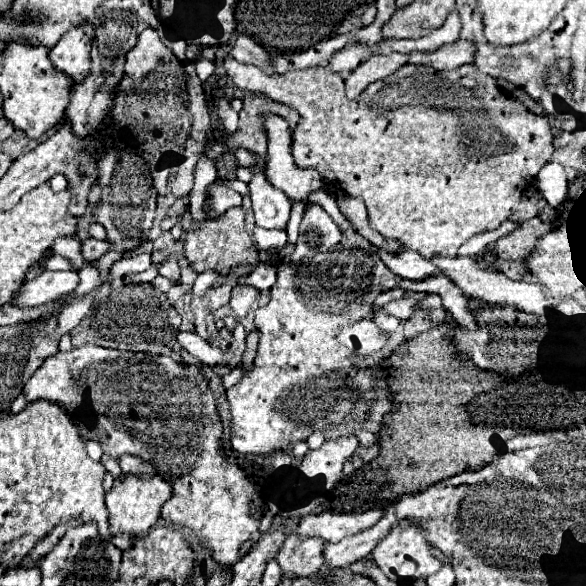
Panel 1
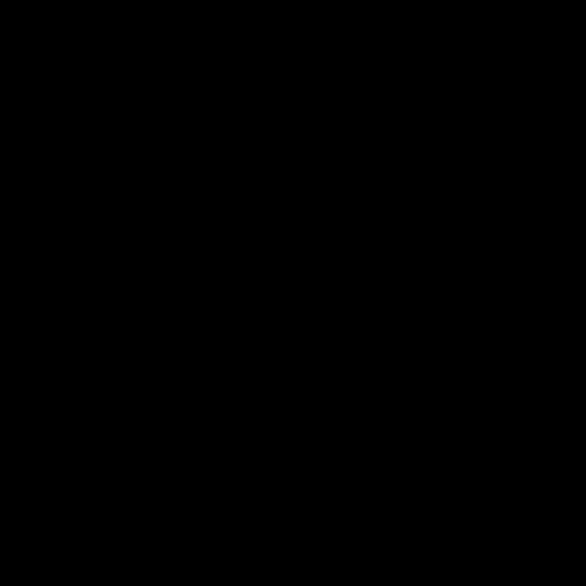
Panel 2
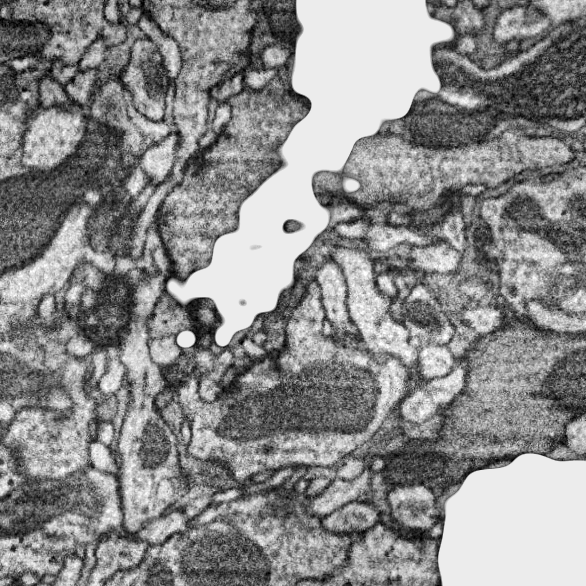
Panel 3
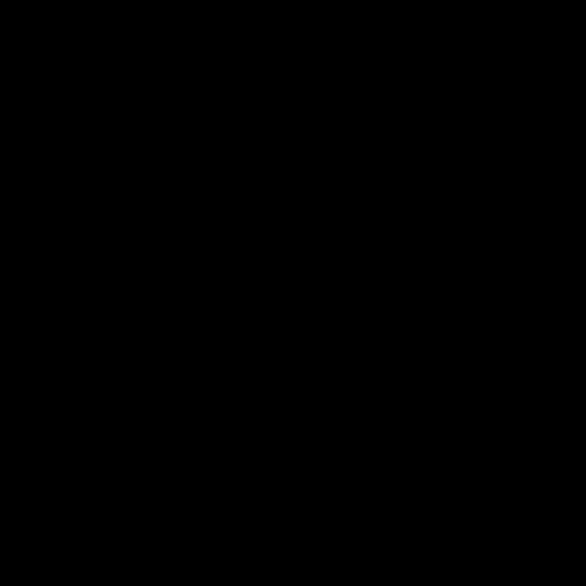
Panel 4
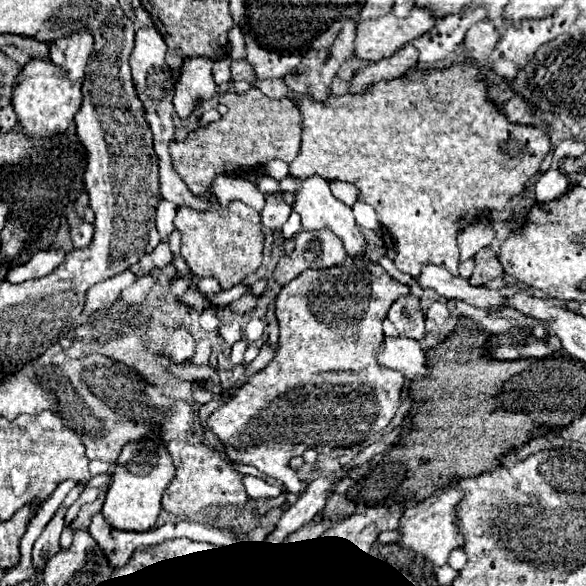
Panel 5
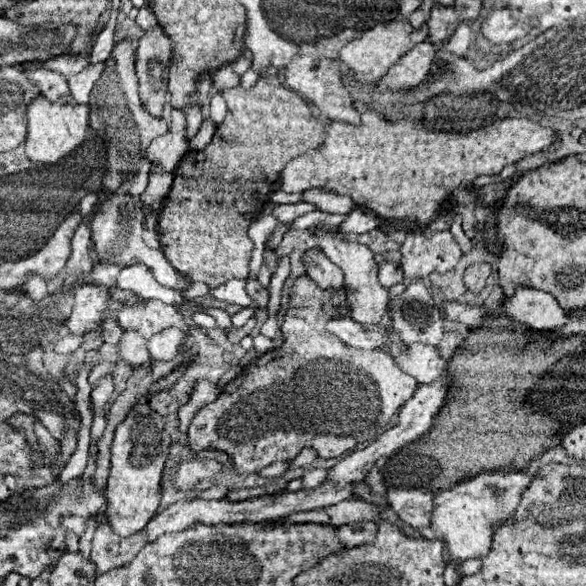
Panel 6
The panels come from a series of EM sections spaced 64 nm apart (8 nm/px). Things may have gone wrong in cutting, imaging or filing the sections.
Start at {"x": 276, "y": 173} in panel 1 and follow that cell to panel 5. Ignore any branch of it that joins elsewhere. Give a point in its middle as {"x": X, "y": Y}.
{"x": 315, "y": 202}

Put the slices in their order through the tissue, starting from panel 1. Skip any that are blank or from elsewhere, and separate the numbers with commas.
1, 5, 6, 3

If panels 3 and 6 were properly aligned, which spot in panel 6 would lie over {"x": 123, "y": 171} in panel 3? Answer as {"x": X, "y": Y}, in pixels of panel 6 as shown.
{"x": 122, "y": 172}

